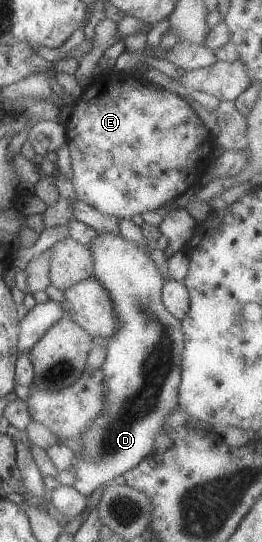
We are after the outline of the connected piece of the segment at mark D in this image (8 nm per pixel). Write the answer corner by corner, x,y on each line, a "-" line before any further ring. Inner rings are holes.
98,232
96,239
89,245
94,262
94,278
106,288
110,302
114,306
114,314
120,322
114,336
108,338
106,360
102,364
102,384
106,392
106,406
100,416
80,434
81,452
74,453
69,468
75,475
73,488
89,498
90,495
104,484
111,484
118,476
122,476
135,468
154,452
154,438
161,430
167,428
166,420
178,410
178,390
181,384
182,356
184,340
182,321
166,310
162,301
162,290
165,280
155,262
140,244
124,240
120,234

